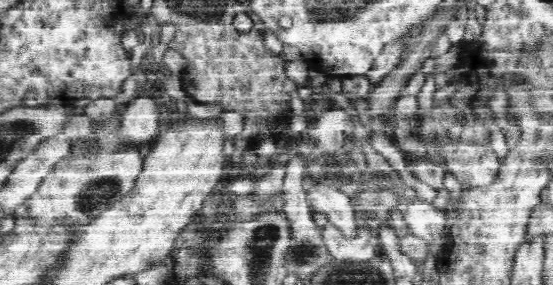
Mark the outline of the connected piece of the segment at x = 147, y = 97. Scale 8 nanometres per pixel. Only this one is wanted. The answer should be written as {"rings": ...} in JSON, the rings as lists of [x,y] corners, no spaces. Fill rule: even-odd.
{"rings":[[[150,92],[138,94],[122,107],[120,133],[126,135],[128,144],[150,140],[158,135],[158,120],[160,108],[156,104],[156,97]]]}

